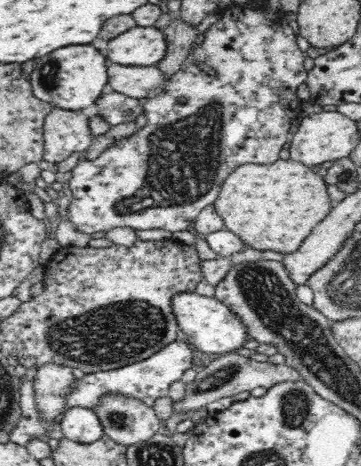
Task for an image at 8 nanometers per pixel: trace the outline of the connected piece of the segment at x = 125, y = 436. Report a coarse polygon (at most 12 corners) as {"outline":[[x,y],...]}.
{"outline":[[106,393],[91,410],[124,447],[163,423],[153,407]]}

